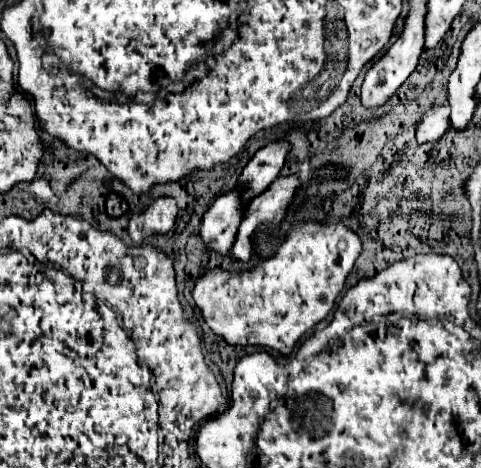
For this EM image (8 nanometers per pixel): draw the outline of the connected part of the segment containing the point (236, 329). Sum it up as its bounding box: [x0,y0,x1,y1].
[194,224,360,354]

